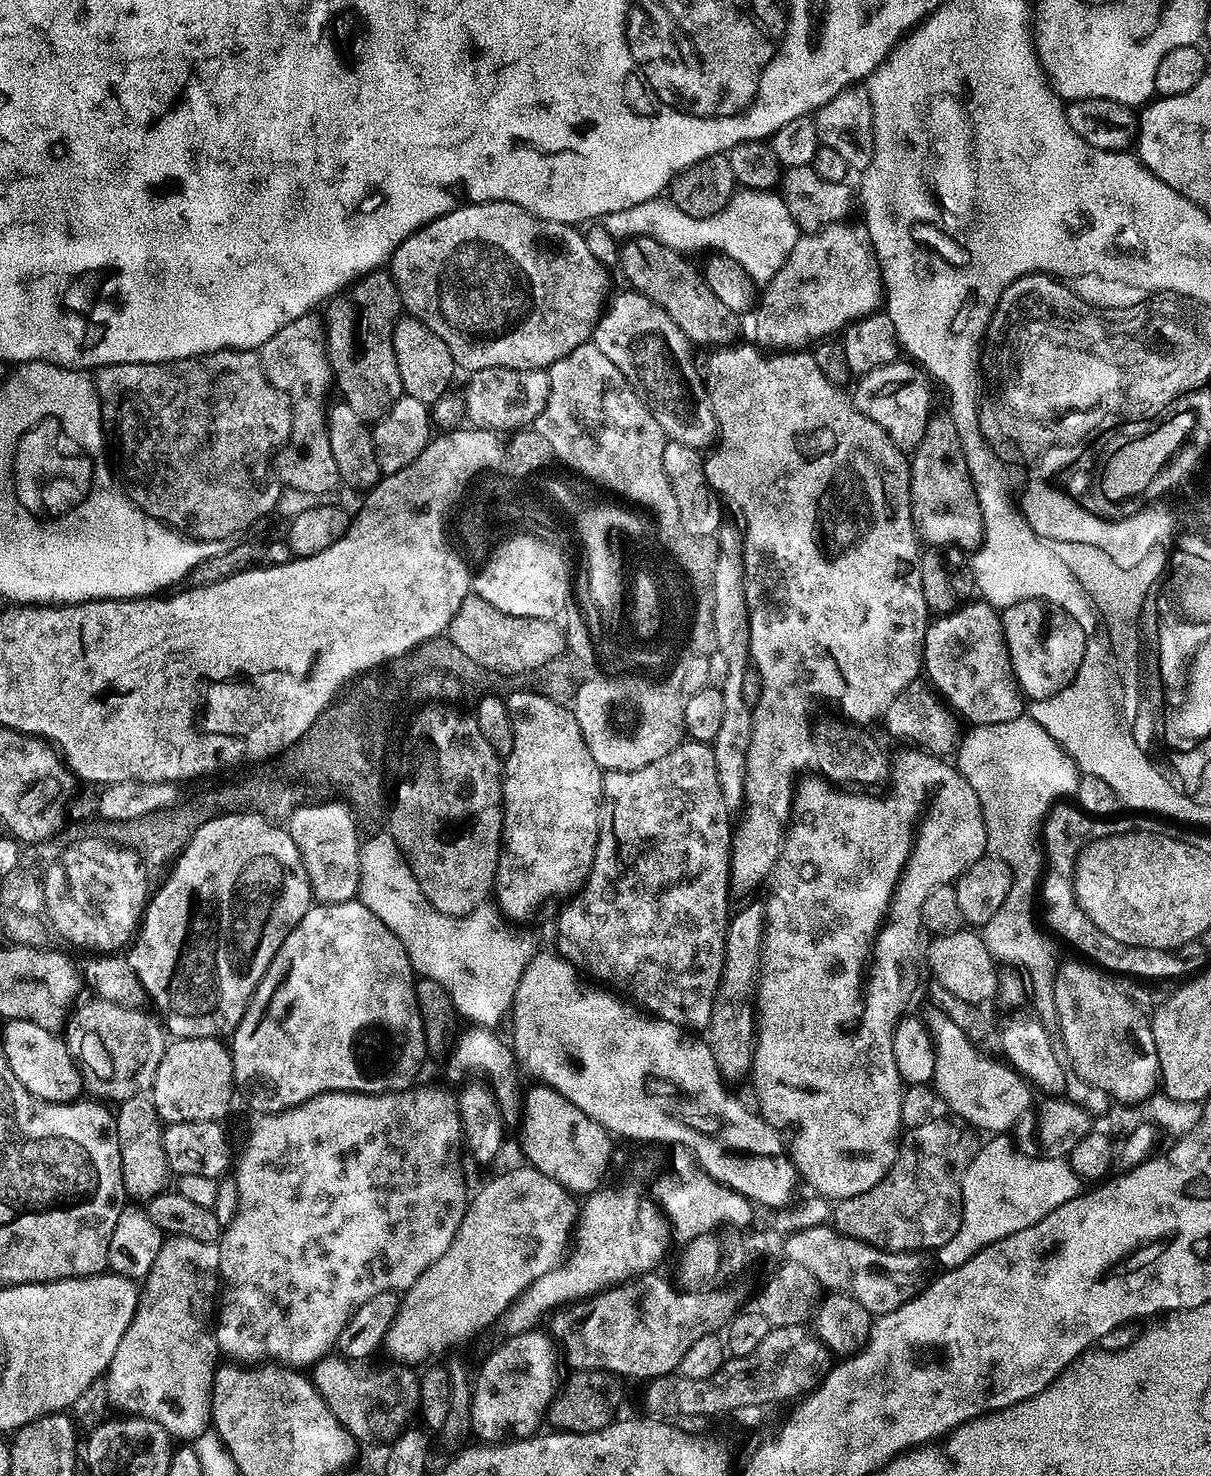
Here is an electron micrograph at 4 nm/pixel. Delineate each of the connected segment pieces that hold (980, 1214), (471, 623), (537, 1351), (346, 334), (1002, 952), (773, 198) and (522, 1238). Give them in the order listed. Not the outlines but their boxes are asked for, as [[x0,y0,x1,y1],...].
[[938,1134,1082,1270],[446,594,566,678],[470,1330,561,1445],[326,270,404,422],[954,715,1082,1036],[606,188,802,286],[382,1167,578,1366]]

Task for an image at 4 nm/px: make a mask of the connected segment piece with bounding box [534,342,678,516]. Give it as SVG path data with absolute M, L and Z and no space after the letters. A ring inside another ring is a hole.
M591 342L578 346L578 350L570 350L566 358L558 358L546 370L550 378L550 398L534 421L534 431L542 434L542 438L553 446L553 454L557 461L564 463L569 469L583 468L592 476L601 476L620 491L626 491L637 500L644 500L662 509L667 516L676 513L674 486L670 486L670 478L666 478L666 465L662 456L666 454L668 440L662 426L658 426L658 418L644 404L640 393L632 387L632 383L598 350Z

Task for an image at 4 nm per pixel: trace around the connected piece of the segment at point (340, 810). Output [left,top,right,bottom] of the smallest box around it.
[286,803,362,904]

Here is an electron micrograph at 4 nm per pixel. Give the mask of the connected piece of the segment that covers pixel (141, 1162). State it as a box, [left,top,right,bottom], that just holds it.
[114,1095,170,1202]

